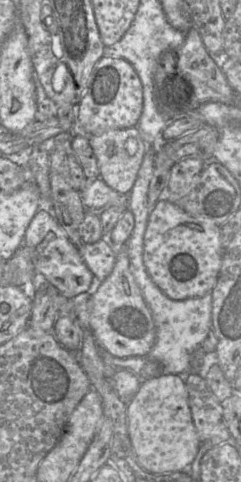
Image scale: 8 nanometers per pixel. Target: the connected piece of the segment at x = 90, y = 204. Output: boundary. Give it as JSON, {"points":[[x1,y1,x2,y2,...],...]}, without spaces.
{"points":[[87,178,86,185,81,190,81,196,86,208,101,208,113,205,127,205,129,208,129,195,122,195,101,178]]}

